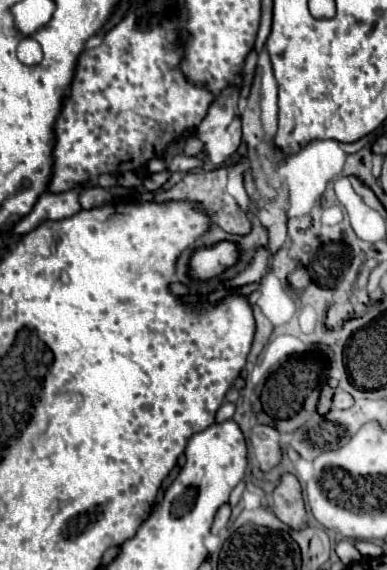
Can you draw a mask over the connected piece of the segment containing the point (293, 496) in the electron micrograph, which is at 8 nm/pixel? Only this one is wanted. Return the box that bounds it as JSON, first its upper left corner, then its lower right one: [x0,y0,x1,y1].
[272,474,306,530]

